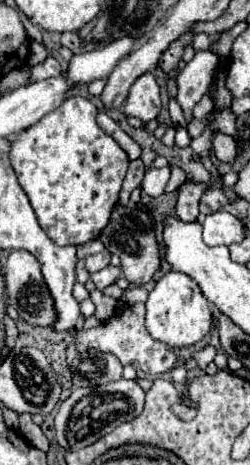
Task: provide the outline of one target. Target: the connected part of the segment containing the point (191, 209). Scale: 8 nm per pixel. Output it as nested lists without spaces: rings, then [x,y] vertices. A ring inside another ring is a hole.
[[[184,181],[178,187],[178,199],[176,199],[176,211],[174,215],[184,221],[184,223],[192,223],[198,219],[198,203],[200,197],[204,193],[204,183],[194,183],[194,181]]]

